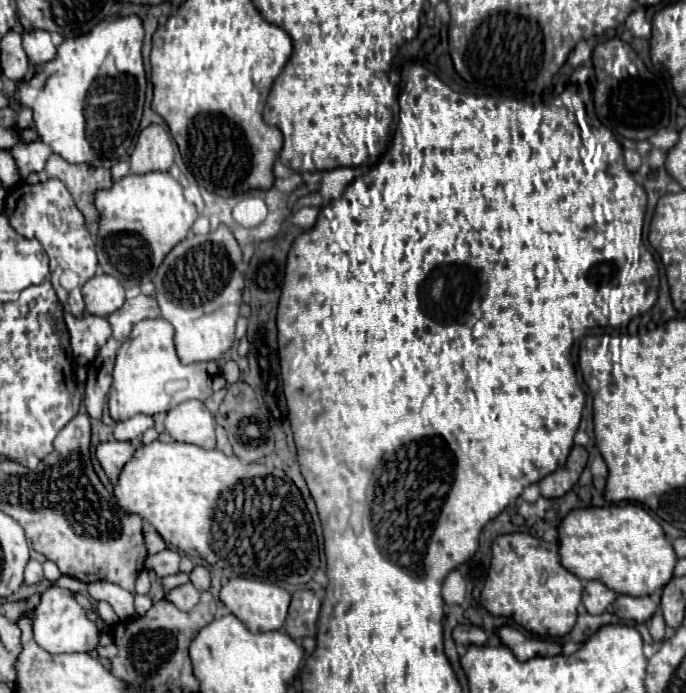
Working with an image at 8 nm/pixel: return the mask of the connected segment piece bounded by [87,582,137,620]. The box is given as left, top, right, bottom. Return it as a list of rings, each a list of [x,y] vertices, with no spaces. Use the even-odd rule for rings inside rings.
[[[91,582],[87,590],[95,600],[107,600],[119,616],[119,620],[137,618],[137,612],[133,608],[133,596],[121,586],[113,582]]]

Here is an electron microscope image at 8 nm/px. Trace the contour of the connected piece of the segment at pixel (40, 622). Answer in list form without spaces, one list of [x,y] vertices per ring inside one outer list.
[[[49,586],[43,594],[39,604],[23,612],[23,616],[31,618],[33,624],[33,636],[35,642],[47,650],[49,654],[71,654],[71,652],[91,652],[99,644],[99,626],[87,616],[87,610],[75,600],[71,590],[59,588],[59,586]]]

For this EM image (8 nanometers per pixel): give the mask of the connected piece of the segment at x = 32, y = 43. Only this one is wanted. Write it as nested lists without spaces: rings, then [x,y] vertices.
[[[31,30],[23,34],[23,48],[33,64],[43,64],[55,58],[55,44],[47,30]]]

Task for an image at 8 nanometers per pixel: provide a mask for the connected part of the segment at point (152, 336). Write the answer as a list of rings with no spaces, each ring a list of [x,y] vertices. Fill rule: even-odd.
[[[147,318],[133,326],[127,342],[117,352],[113,384],[109,392],[109,410],[115,422],[129,420],[135,414],[161,414],[169,412],[183,400],[207,400],[211,390],[211,378],[217,374],[215,362],[195,362],[183,366],[173,346],[173,326],[163,318]]]

